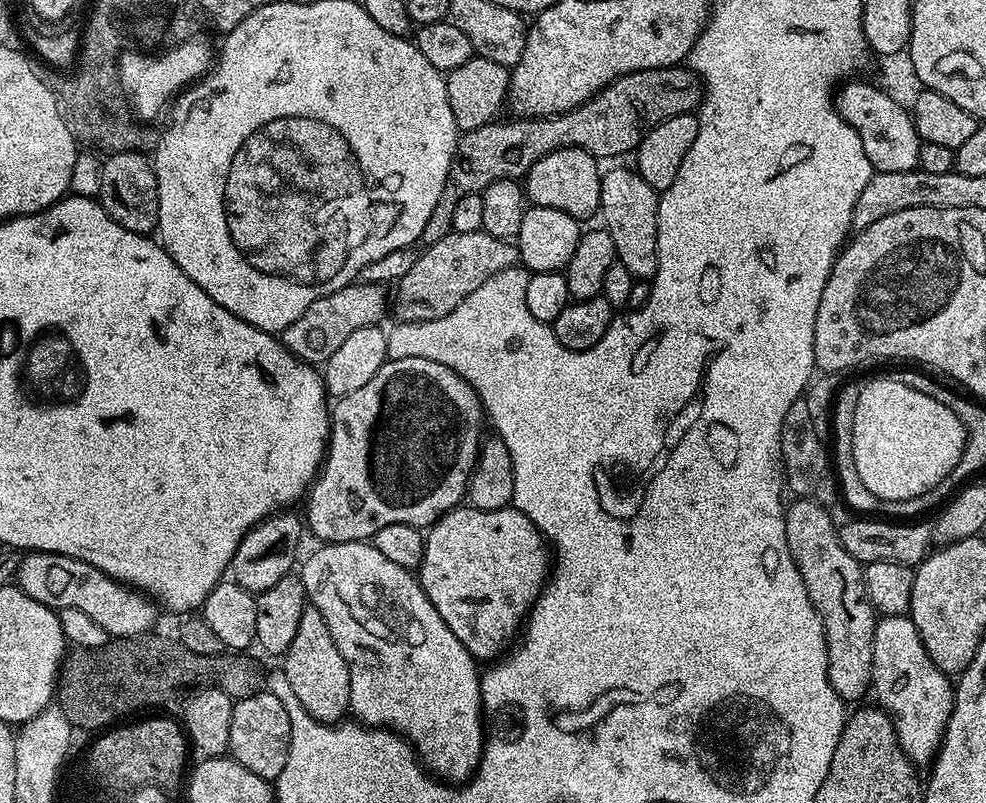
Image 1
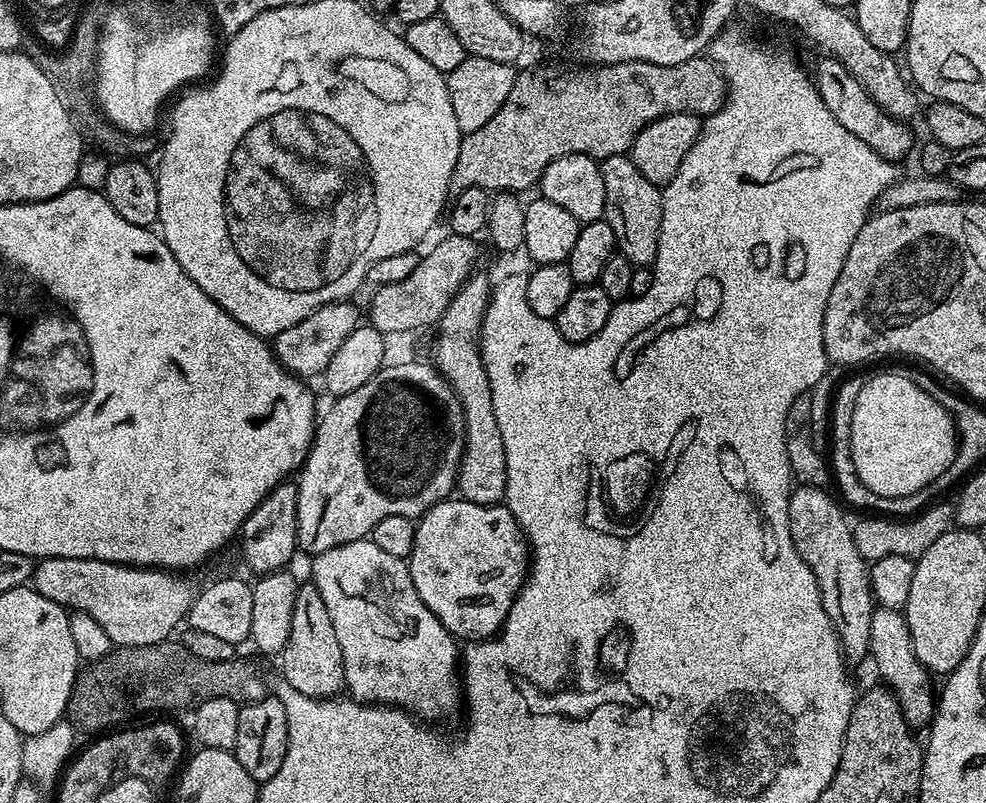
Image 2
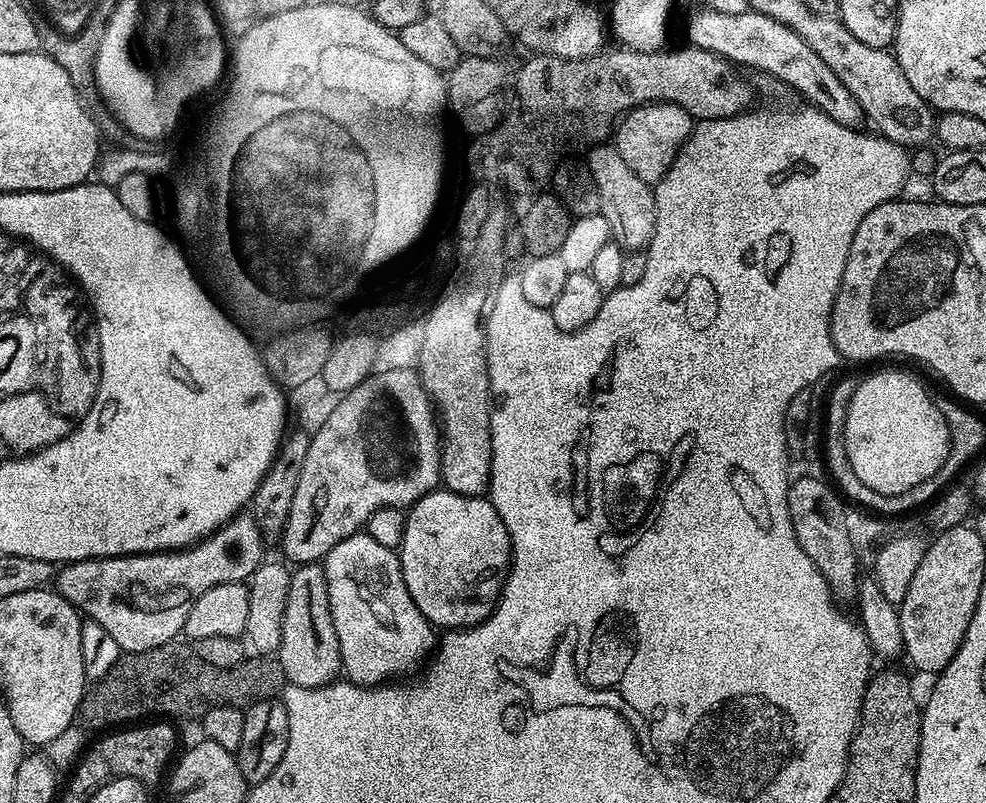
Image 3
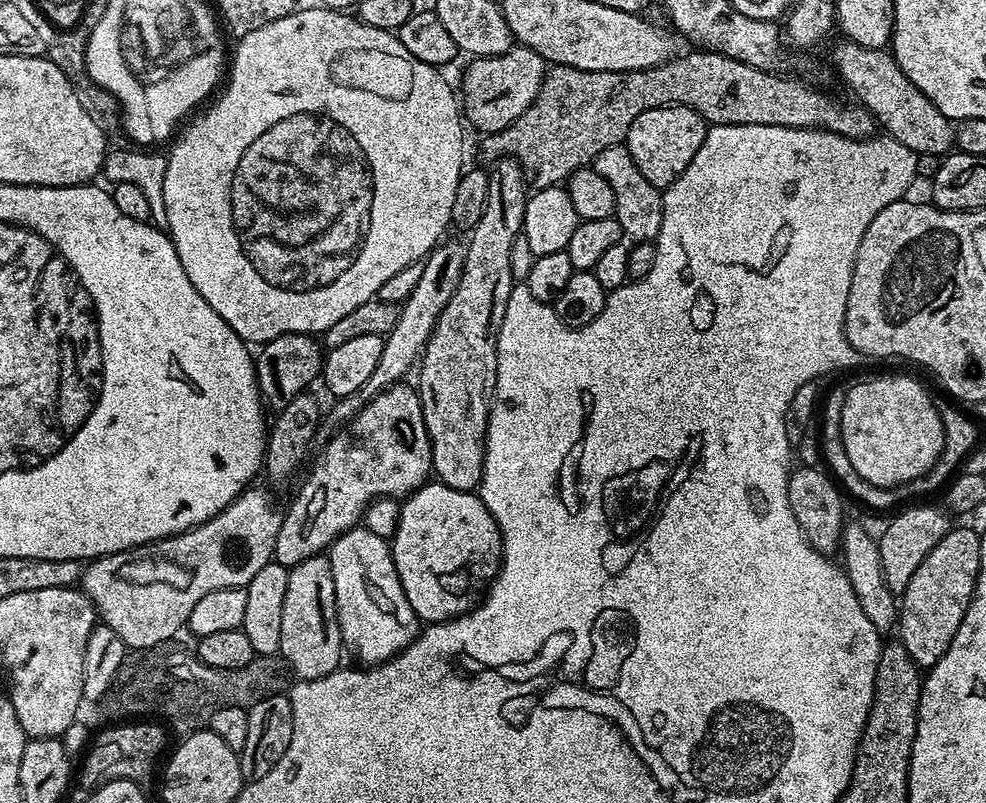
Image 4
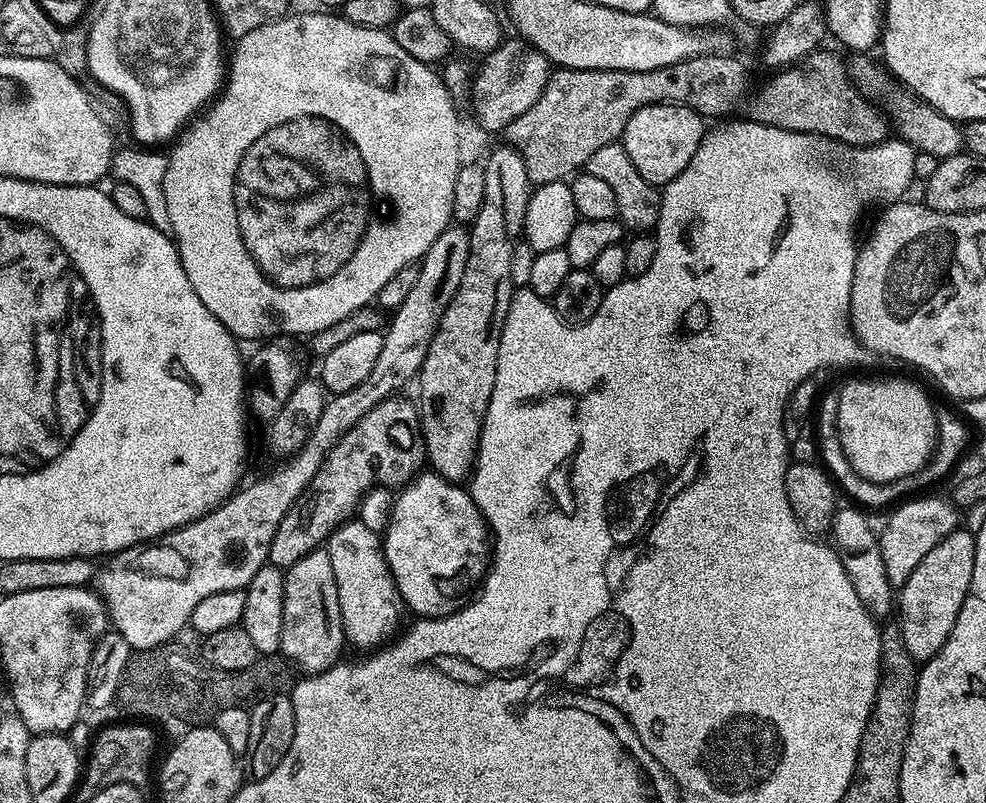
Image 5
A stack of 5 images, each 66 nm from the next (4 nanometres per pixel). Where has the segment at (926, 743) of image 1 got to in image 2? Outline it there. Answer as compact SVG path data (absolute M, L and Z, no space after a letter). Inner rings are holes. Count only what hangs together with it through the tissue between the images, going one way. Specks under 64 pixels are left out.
M877 607L872 613L870 622L870 646L868 647L871 659L876 659L876 668L885 685L892 689L902 706L902 714L906 722L913 729L920 730L932 723L932 713L936 710L934 688L928 685L930 673L927 668L918 662L910 642L910 630L903 611L895 612L889 608Z

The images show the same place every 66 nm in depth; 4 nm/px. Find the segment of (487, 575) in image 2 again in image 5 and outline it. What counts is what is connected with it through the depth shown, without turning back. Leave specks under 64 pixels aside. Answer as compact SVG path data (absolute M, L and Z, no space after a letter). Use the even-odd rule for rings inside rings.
M431 470L421 471L399 489L392 506L392 517L382 533L382 543L401 601L407 611L409 608L420 618L448 616L460 611L490 567L490 533L484 515L472 501L471 491L459 483L442 479Z

